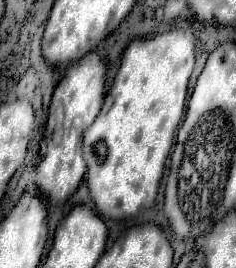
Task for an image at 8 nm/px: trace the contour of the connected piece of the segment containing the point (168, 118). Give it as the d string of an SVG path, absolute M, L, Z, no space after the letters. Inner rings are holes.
M177 22L175 28L157 34L153 38L135 38L127 50L123 52L121 66L109 90L113 98L111 106L105 104L95 122L85 130L85 162L87 162L87 186L91 190L91 198L99 210L99 214L107 218L129 218L135 216L141 208L153 206L157 198L157 188L163 178L165 160L171 152L175 132L181 124L185 112L187 84L195 64L195 34L187 22ZM103 140L107 144L105 160L99 160L93 146Z

